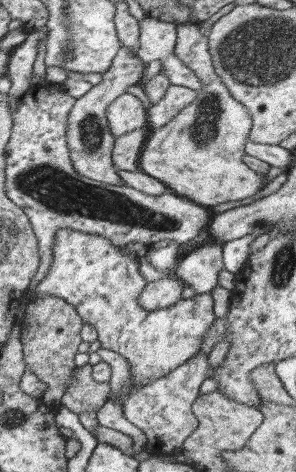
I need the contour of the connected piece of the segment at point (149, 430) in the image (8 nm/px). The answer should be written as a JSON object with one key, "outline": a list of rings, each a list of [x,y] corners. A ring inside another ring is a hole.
{"outline":[[[100,347],[96,352],[111,367],[109,400],[119,400],[123,404],[123,416],[144,433],[149,455],[165,456],[181,450],[182,444],[198,426],[197,417],[193,415],[193,402],[198,398],[203,380],[214,374],[209,369],[208,354],[197,353],[163,378],[141,389],[133,389],[128,360],[108,348]]]}

